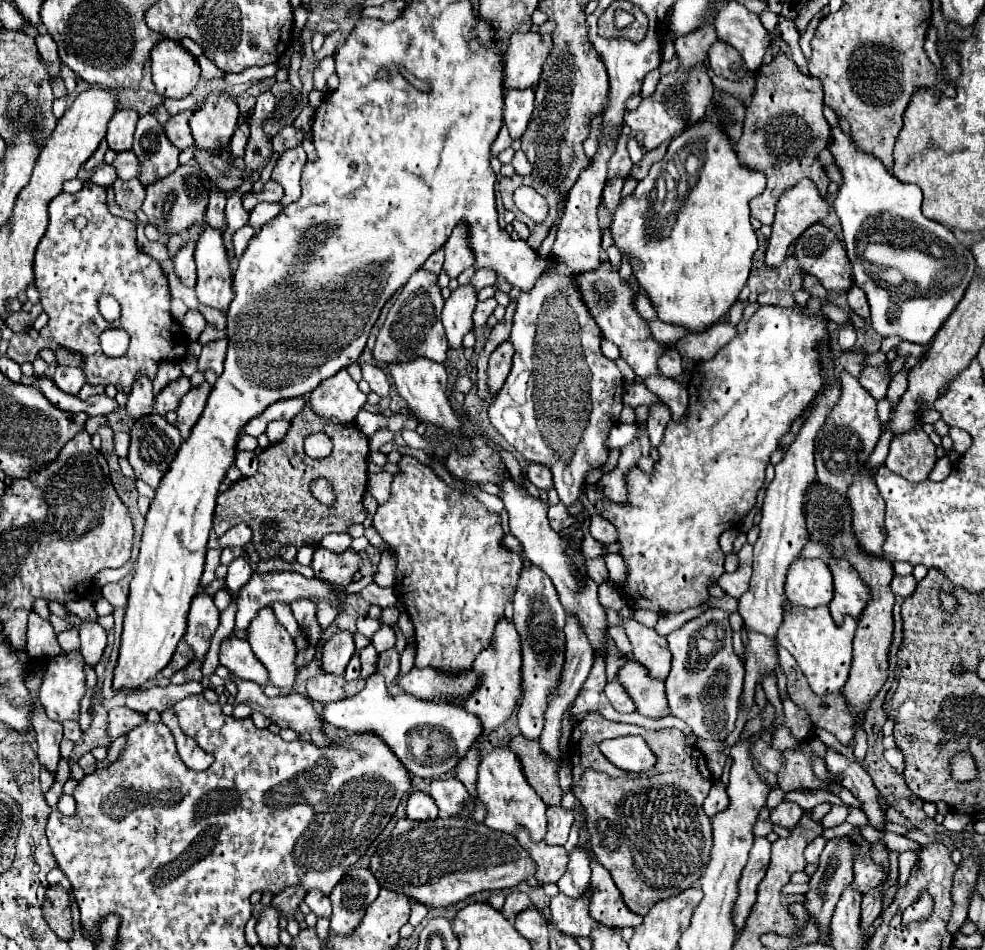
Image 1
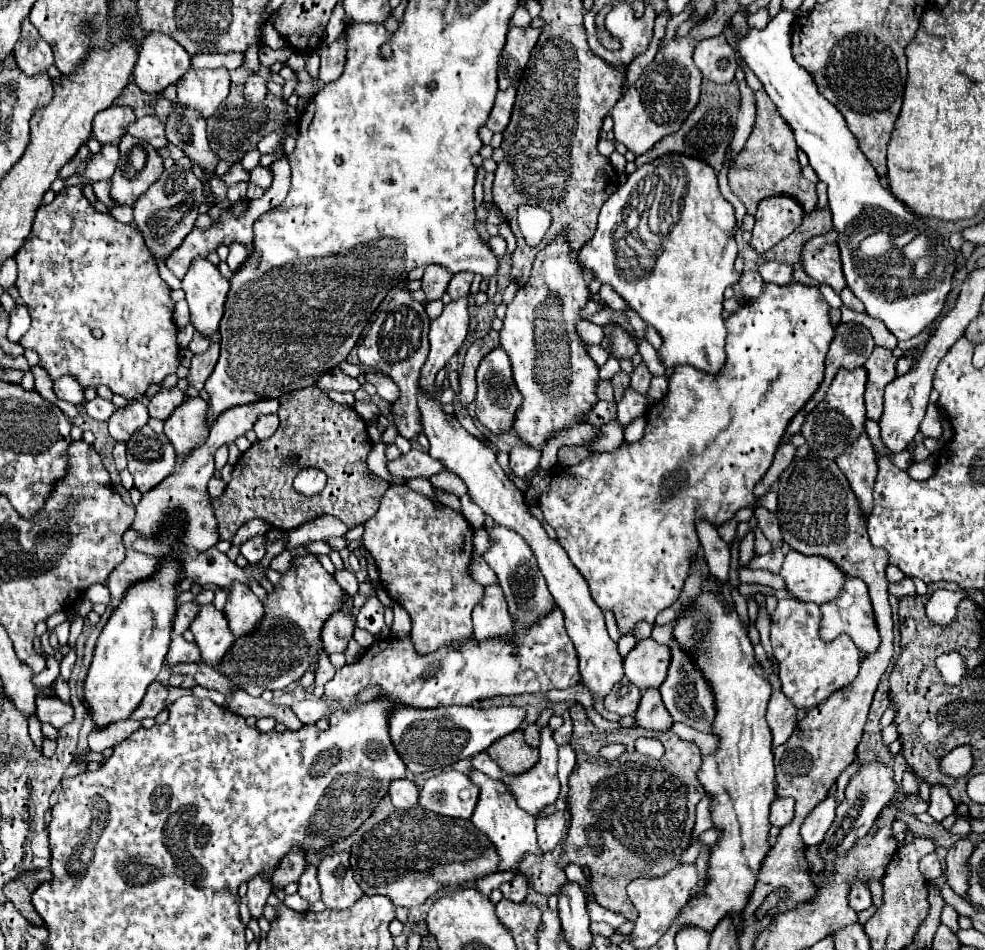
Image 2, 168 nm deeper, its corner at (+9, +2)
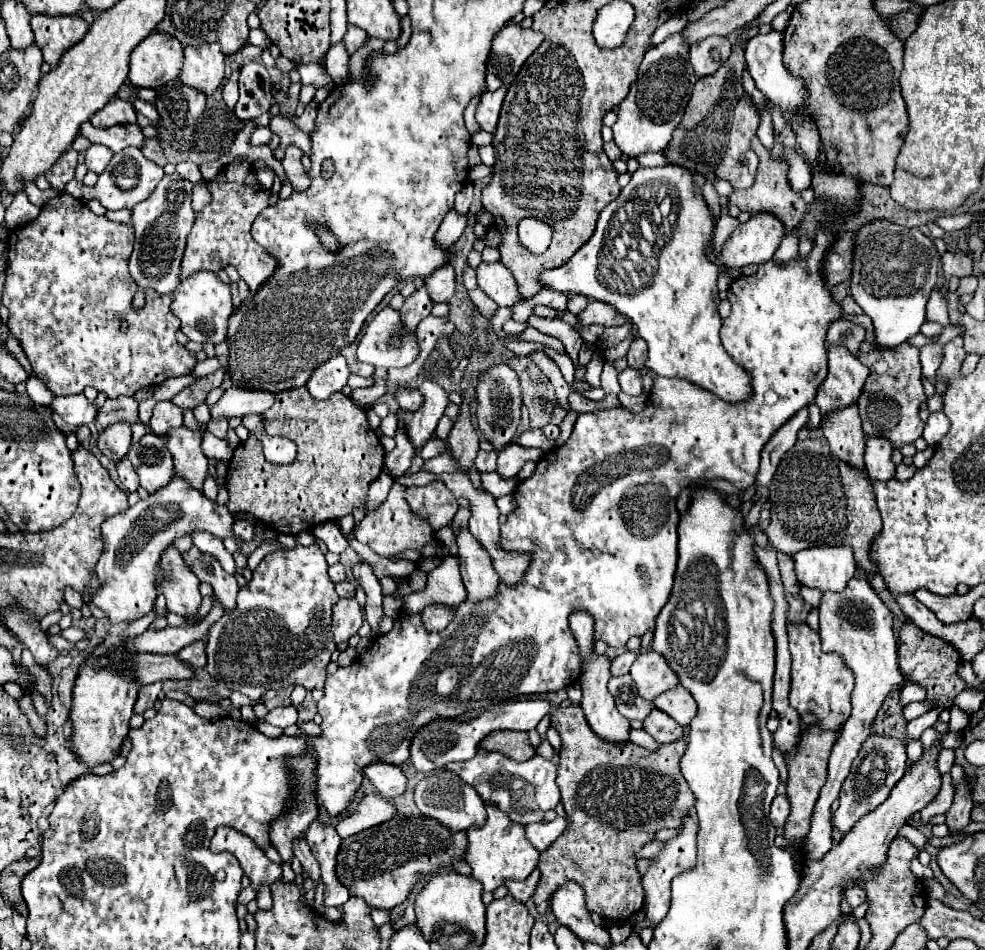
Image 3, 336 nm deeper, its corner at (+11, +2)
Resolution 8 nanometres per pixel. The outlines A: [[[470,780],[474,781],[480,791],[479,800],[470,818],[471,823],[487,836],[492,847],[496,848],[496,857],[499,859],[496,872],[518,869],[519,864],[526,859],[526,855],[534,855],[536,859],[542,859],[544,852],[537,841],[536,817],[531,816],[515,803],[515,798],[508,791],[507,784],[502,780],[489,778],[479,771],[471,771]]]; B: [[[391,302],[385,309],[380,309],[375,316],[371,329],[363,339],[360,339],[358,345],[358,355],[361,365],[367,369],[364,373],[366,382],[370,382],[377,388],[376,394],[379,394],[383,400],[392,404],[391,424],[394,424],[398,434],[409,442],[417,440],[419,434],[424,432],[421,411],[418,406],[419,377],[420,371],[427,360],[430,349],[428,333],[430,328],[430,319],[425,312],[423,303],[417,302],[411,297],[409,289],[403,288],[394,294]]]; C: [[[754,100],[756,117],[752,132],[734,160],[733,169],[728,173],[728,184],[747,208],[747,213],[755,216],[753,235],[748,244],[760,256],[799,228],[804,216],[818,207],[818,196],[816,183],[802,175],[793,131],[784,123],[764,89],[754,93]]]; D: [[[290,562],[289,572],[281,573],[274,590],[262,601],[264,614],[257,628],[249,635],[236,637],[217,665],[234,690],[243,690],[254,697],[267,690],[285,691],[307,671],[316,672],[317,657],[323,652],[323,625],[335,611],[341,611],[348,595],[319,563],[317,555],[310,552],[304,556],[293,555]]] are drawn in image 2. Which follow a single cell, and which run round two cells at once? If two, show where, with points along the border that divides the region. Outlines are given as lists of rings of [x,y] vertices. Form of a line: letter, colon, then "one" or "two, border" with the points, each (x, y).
A: one
B: two, border (367, 370), (385, 373), (394, 381), (399, 390), (399, 396), (392, 404)
C: two, border (806, 213), (790, 196), (773, 195), (762, 200), (757, 205), (754, 214)
D: one

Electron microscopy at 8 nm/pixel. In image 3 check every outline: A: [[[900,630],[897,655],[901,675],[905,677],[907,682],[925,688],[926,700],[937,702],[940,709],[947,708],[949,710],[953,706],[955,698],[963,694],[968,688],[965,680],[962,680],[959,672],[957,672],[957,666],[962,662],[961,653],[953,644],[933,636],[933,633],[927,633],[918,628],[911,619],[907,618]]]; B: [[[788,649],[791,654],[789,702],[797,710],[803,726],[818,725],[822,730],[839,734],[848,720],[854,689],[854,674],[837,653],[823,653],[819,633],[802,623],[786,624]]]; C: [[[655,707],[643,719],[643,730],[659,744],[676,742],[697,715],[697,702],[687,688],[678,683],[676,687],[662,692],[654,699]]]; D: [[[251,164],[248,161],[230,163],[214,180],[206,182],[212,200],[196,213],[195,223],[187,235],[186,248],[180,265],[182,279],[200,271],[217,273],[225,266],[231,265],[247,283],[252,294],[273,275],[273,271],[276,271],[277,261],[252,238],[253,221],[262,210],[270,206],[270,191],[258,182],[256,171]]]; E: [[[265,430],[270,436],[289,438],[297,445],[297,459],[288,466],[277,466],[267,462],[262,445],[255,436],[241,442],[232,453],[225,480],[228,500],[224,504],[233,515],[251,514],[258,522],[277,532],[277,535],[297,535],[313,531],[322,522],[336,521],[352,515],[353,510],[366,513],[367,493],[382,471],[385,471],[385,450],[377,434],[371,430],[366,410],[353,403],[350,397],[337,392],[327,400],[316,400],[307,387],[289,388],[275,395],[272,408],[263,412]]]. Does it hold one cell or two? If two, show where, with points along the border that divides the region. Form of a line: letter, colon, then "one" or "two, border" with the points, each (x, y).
A: one
B: one
C: two, border (655, 707), (658, 707), (685, 728)
D: one
E: one

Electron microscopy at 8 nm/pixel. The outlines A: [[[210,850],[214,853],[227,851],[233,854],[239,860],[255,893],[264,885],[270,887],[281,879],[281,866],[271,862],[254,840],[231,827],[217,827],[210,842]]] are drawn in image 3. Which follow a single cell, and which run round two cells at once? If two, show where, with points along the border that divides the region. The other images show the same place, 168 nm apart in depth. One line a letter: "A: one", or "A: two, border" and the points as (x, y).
A: one

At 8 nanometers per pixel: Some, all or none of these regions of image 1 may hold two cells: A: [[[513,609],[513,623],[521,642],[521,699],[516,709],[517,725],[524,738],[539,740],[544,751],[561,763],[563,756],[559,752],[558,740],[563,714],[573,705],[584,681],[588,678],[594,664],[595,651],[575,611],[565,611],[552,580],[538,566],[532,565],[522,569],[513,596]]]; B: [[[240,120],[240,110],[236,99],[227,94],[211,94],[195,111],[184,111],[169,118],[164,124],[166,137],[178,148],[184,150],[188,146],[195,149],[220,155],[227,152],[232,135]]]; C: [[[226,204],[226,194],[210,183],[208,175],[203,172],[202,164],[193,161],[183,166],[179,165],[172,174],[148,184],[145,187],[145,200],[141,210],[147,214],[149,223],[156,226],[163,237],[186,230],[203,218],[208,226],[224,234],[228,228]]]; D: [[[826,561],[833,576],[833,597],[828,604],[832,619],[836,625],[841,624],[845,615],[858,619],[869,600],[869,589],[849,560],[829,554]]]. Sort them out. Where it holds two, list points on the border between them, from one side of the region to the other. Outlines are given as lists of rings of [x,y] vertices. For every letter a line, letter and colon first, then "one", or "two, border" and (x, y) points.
A: two, border (566, 611), (562, 629), (565, 661), (561, 683), (549, 699), (539, 739)
B: two, border (193, 111), (188, 120), (188, 125), (194, 145)
C: two, border (212, 184), (208, 201), (204, 217)
D: one

